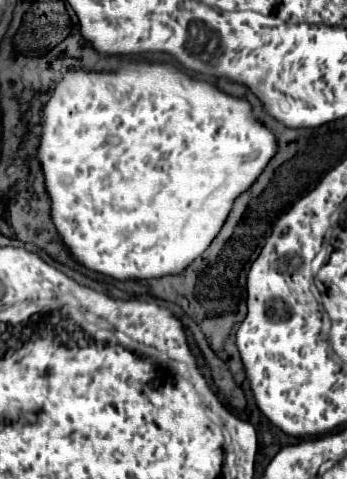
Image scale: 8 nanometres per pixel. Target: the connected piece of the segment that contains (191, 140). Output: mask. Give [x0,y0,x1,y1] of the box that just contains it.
[38,61,276,279]

